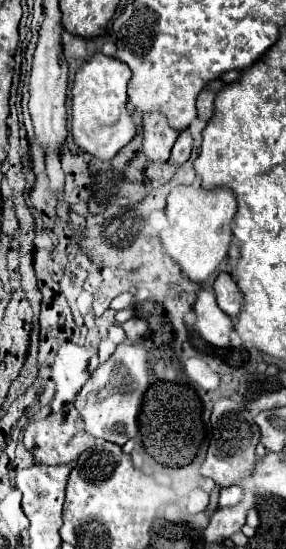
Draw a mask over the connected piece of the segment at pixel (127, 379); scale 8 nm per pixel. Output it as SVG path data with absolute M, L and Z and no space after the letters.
M123 341L117 351L95 369L75 399L75 407L85 421L85 429L99 439L123 445L139 435L137 417L141 411L143 395L149 387L147 347L141 341Z

